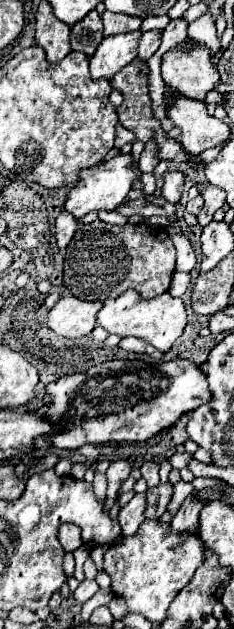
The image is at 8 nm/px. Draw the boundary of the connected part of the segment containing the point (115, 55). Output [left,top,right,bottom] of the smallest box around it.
[91,31,141,79]

